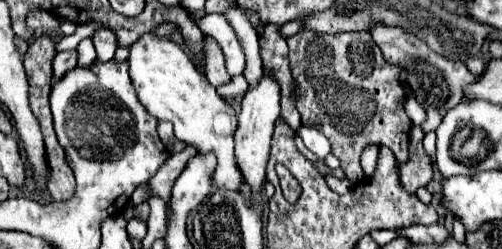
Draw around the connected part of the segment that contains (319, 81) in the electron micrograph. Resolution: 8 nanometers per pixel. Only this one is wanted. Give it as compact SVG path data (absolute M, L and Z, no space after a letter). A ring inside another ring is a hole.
M303 30L303 32L287 38L287 44L289 44L291 72L301 90L301 94L297 98L297 110L301 114L301 120L305 126L313 126L327 136L327 140L331 142L331 154L339 158L341 168L345 170L345 174L351 182L361 182L359 156L365 146L371 146L371 144L379 146L379 142L385 142L385 146L389 146L393 150L397 162L407 160L411 120L403 108L405 90L399 84L401 68L385 62L379 46L373 42L369 32L315 34L311 30Z

